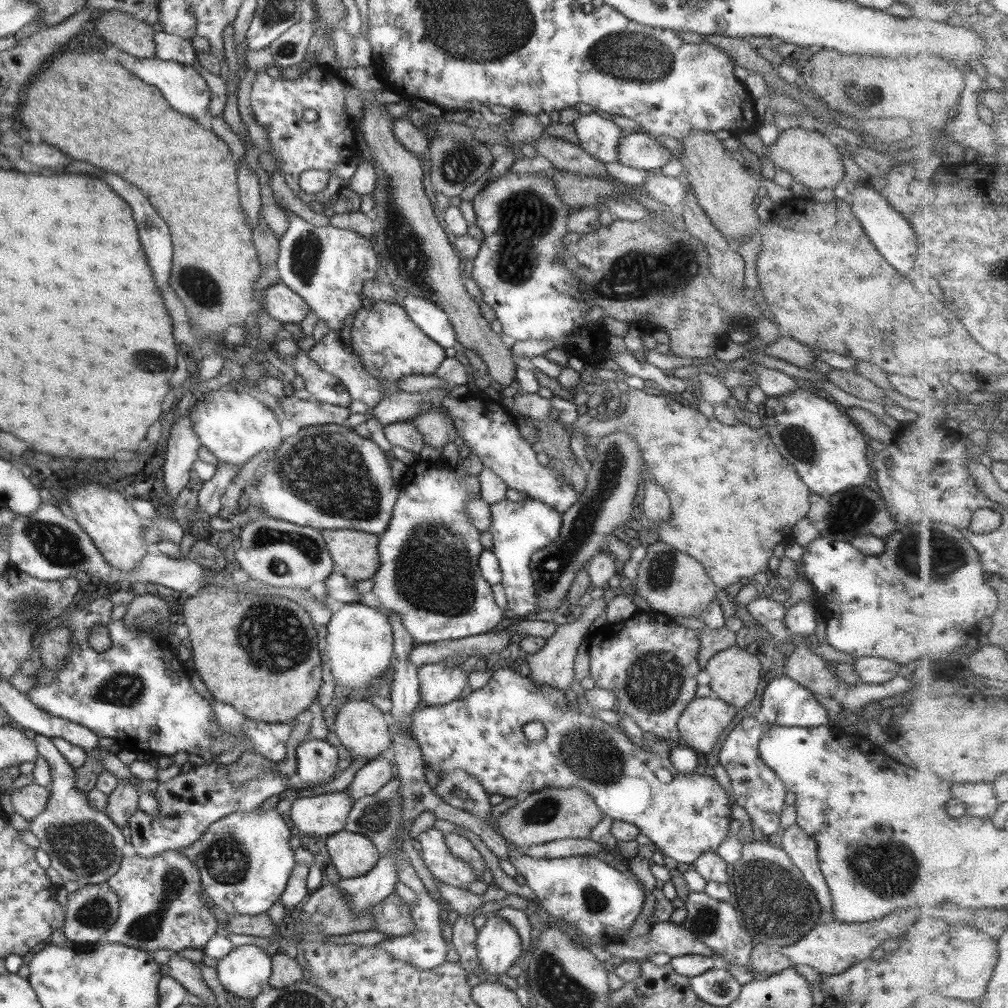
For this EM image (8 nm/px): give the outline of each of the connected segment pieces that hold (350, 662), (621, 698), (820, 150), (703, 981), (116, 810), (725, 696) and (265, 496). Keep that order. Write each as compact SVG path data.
M365 603L338 605L326 630L328 634L324 654L328 657L328 666L335 683L351 688L358 695L374 679L382 677L394 662L393 629L389 624L389 616Z
M653 611L636 612L624 623L613 624L598 630L586 641L590 653L590 675L595 686L614 693L616 704L613 710L627 714L650 739L667 740L680 743L678 721L686 705L695 698L697 681L700 674L698 654L700 629L689 629L661 613Z
M796 127L780 132L778 140L768 148L766 158L772 161L775 167L789 172L796 186L803 186L814 191L834 189L837 184L844 182L846 174L839 151L840 148L834 146L822 133Z
M710 969L690 978L692 990L700 1000L715 1007L728 1007L738 997L742 984L727 969Z
M118 780L117 787L108 796L105 813L116 826L126 830L128 821L139 810L140 788L135 780Z
M738 646L718 652L706 666L713 695L736 708L744 708L754 696L760 682L758 651L744 651Z
M322 424L318 426L308 426L301 428L298 433L290 437L286 437L284 441L278 446L274 453L268 458L268 464L266 465L266 473L259 478L257 489L259 492L260 501L256 508L260 510L261 514L270 518L278 520L285 520L289 523L294 523L300 526L310 525L312 528L320 528L324 530L342 530L350 529L353 531L367 532L370 534L381 535L385 528L388 528L390 517L393 513L394 505L396 504L399 495L399 482L392 479L392 470L390 469L390 463L388 460L390 455L378 445L372 441L372 439L366 439L361 437L354 431L348 424Z

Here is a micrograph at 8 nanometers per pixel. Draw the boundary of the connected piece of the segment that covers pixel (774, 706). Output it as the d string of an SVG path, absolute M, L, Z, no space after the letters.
M785 675L770 679L761 704L760 713L774 726L812 728L829 724L828 711L812 693Z

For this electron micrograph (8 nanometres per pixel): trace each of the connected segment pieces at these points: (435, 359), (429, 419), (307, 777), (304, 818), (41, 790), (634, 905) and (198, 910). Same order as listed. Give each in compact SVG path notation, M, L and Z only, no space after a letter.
M373 301L370 308L360 307L353 317L350 331L353 353L364 370L378 380L396 384L403 376L432 375L447 357L445 348L428 338L408 316L400 303Z
M436 405L430 412L418 415L414 424L422 433L423 441L432 448L443 448L448 442L456 440L457 432L452 419L441 406Z
M307 737L297 747L296 774L308 786L328 784L335 778L338 771L338 749L331 746L326 740L317 740Z
M347 789L312 797L298 797L293 799L289 811L290 820L302 834L311 837L320 836L320 838L323 836L327 839L330 835L343 830L353 802L354 800L349 797Z
M34 782L20 789L13 788L10 792L15 811L27 821L34 820L44 812L51 797L49 787L40 786Z
M506 840L506 844L508 845L508 862L515 866L516 871L526 879L525 884L537 896L537 906L543 909L547 917L565 921L570 926L575 927L583 937L599 936L605 940L626 937L632 922L640 914L645 899L645 895L640 889L640 885L634 880L633 874L626 874L619 864L604 862L600 859L600 855L588 858L576 855L554 860L535 859L521 853L511 840Z
M166 851L159 852L156 856L143 857L143 856L132 856L124 857L122 859L119 870L107 881L108 886L119 896L119 915L116 922L106 931L104 939L108 942L116 944L125 944L130 948L138 948L143 951L154 952L158 949L164 948L171 952L178 952L185 948L194 948L196 950L205 950L207 942L215 935L218 931L218 924L214 915L210 912L208 905L200 898L200 891L203 890L200 885L200 871L198 871L197 865L192 864L190 859L180 851Z

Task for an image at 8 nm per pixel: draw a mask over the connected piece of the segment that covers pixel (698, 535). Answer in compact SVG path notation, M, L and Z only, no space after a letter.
M636 389L628 390L624 398L624 409L624 413L621 416L626 414L630 418L632 416L640 418L640 442L637 443L640 447L641 455L646 461L647 470L652 475L652 478L664 488L671 504L671 515L667 521L659 524L658 534L655 538L703 564L706 574L710 577L710 580L713 580L713 583L719 590L726 589L726 586L738 583L740 578L754 577L758 572L769 570L768 559L773 556L773 548L777 544L780 544L780 542L790 540L793 526L808 514L811 491L800 480L794 467L788 464L785 458L782 458L782 455L777 451L776 445L771 443L769 434L765 431L765 428L761 426L759 429L756 429L741 422L734 426L726 426L715 418L712 420L706 418L693 406L683 406L681 403L675 401L675 399L670 398L670 396L652 396L652 394L646 394L646 392Z

